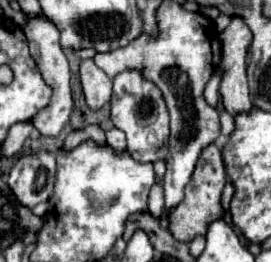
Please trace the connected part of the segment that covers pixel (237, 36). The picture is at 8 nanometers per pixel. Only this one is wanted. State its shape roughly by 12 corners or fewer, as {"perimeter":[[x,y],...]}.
{"perimeter":[[240,16],[220,34],[222,104],[252,110],[246,54],[252,32]]}

